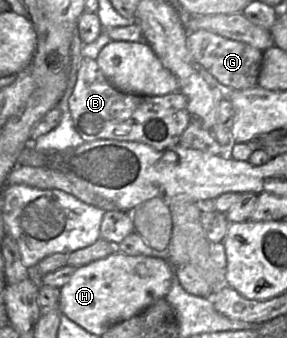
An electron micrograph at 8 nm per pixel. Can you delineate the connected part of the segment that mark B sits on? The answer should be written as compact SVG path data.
M82 57L80 61L68 106L74 127L85 142L114 139L141 142L156 150L165 150L179 143L181 134L191 122L191 116L187 109L187 98L180 91L156 96L123 93L111 85L96 60L89 57Z

